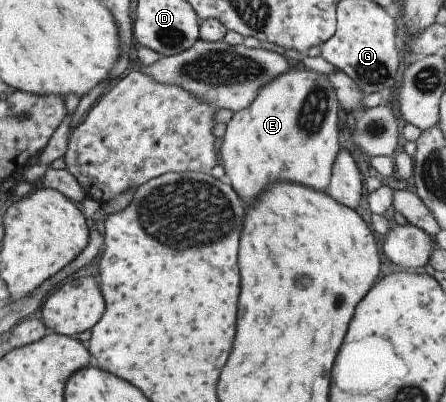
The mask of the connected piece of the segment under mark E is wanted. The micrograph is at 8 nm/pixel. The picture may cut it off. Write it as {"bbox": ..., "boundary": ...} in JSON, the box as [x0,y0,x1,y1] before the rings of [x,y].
{"bbox":[219,63,343,205],"boundary":[[[293,63],[285,73],[277,75],[269,83],[265,81],[255,93],[255,99],[251,99],[245,109],[232,113],[231,119],[225,123],[219,155],[224,175],[229,177],[229,185],[243,199],[243,203],[253,205],[263,193],[265,185],[275,181],[299,183],[315,191],[326,191],[333,159],[340,149],[338,125],[343,115],[336,96],[327,75],[305,68],[302,64]]]}

